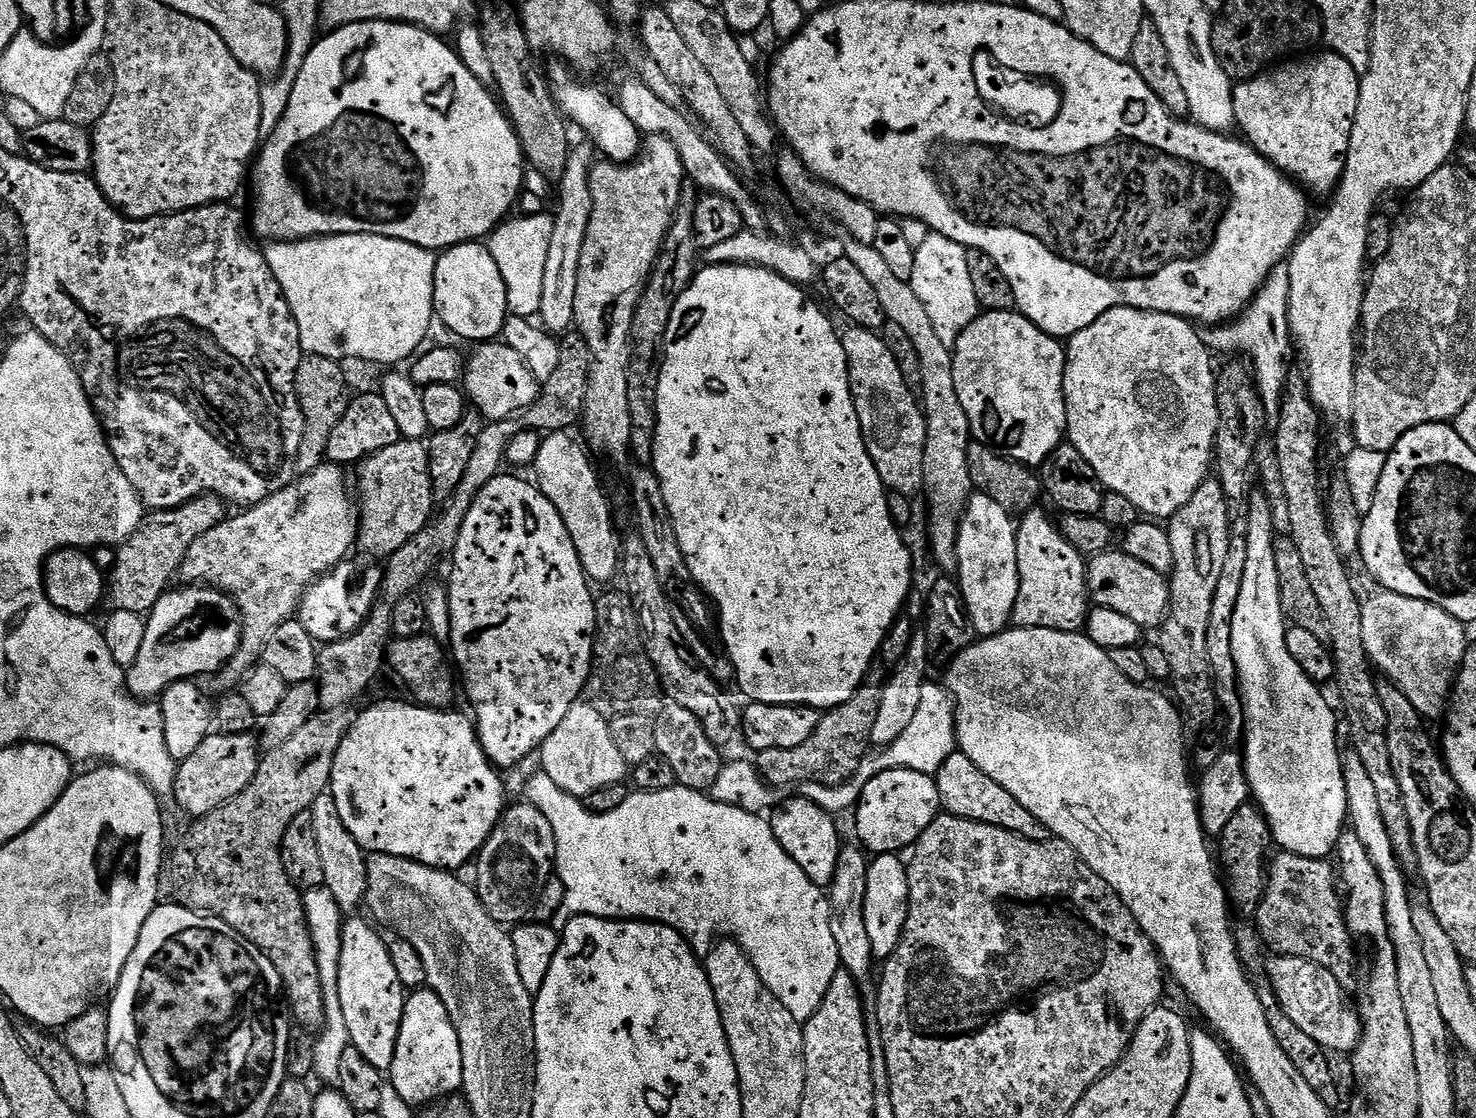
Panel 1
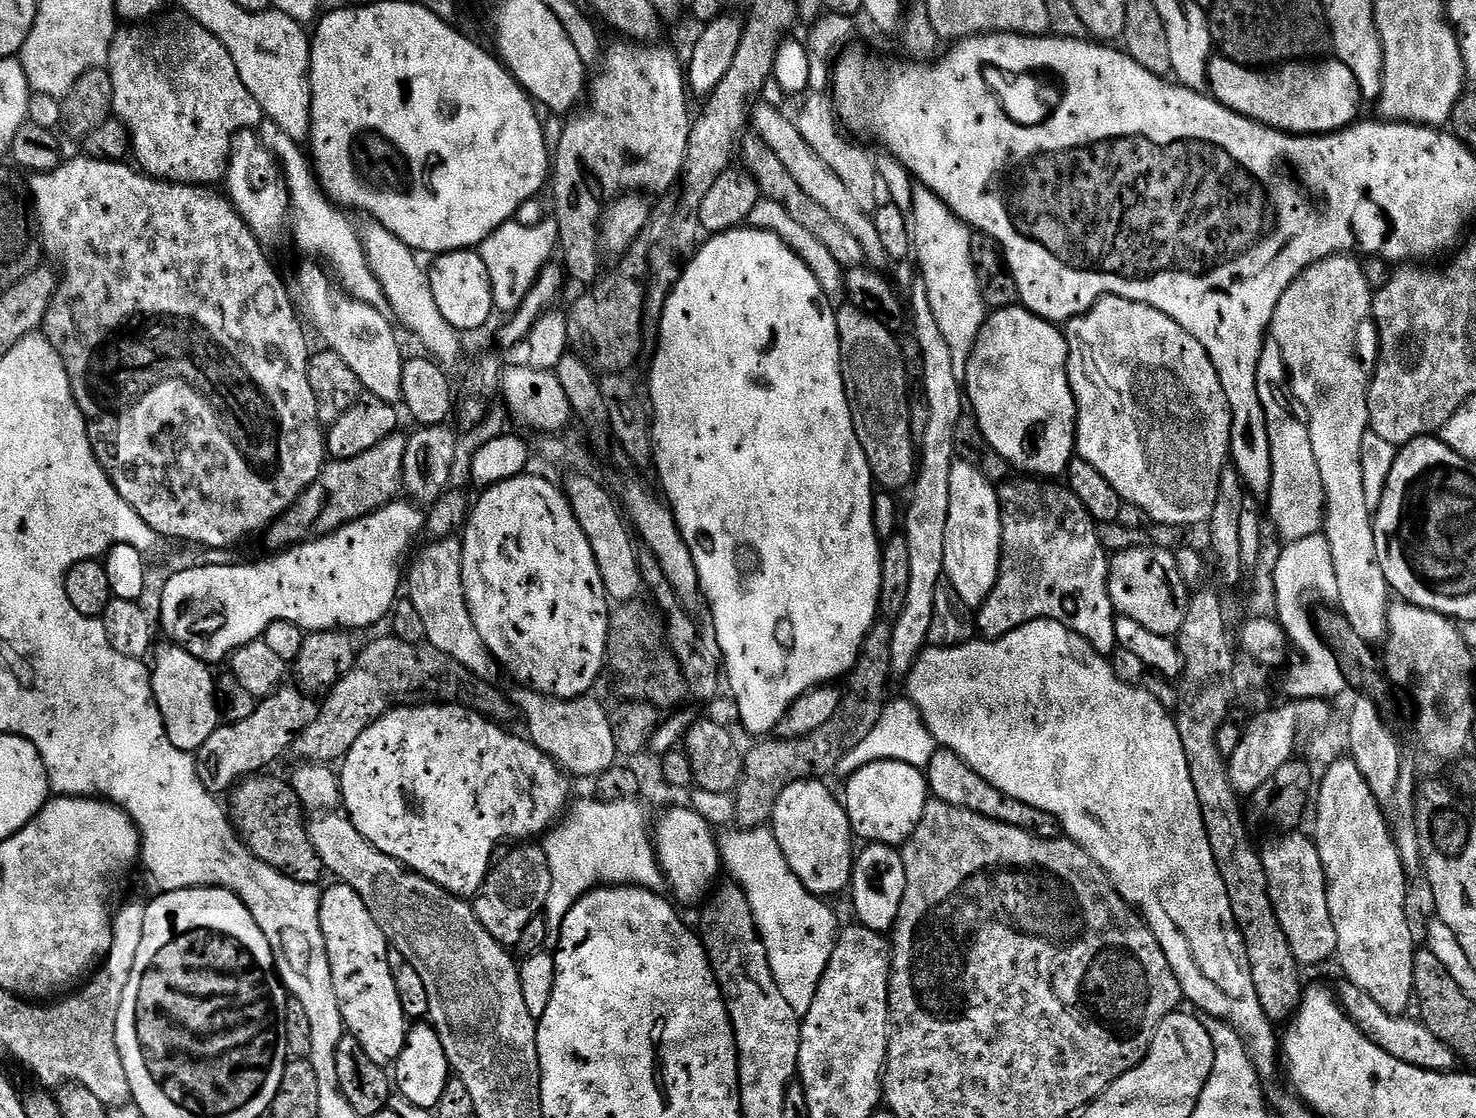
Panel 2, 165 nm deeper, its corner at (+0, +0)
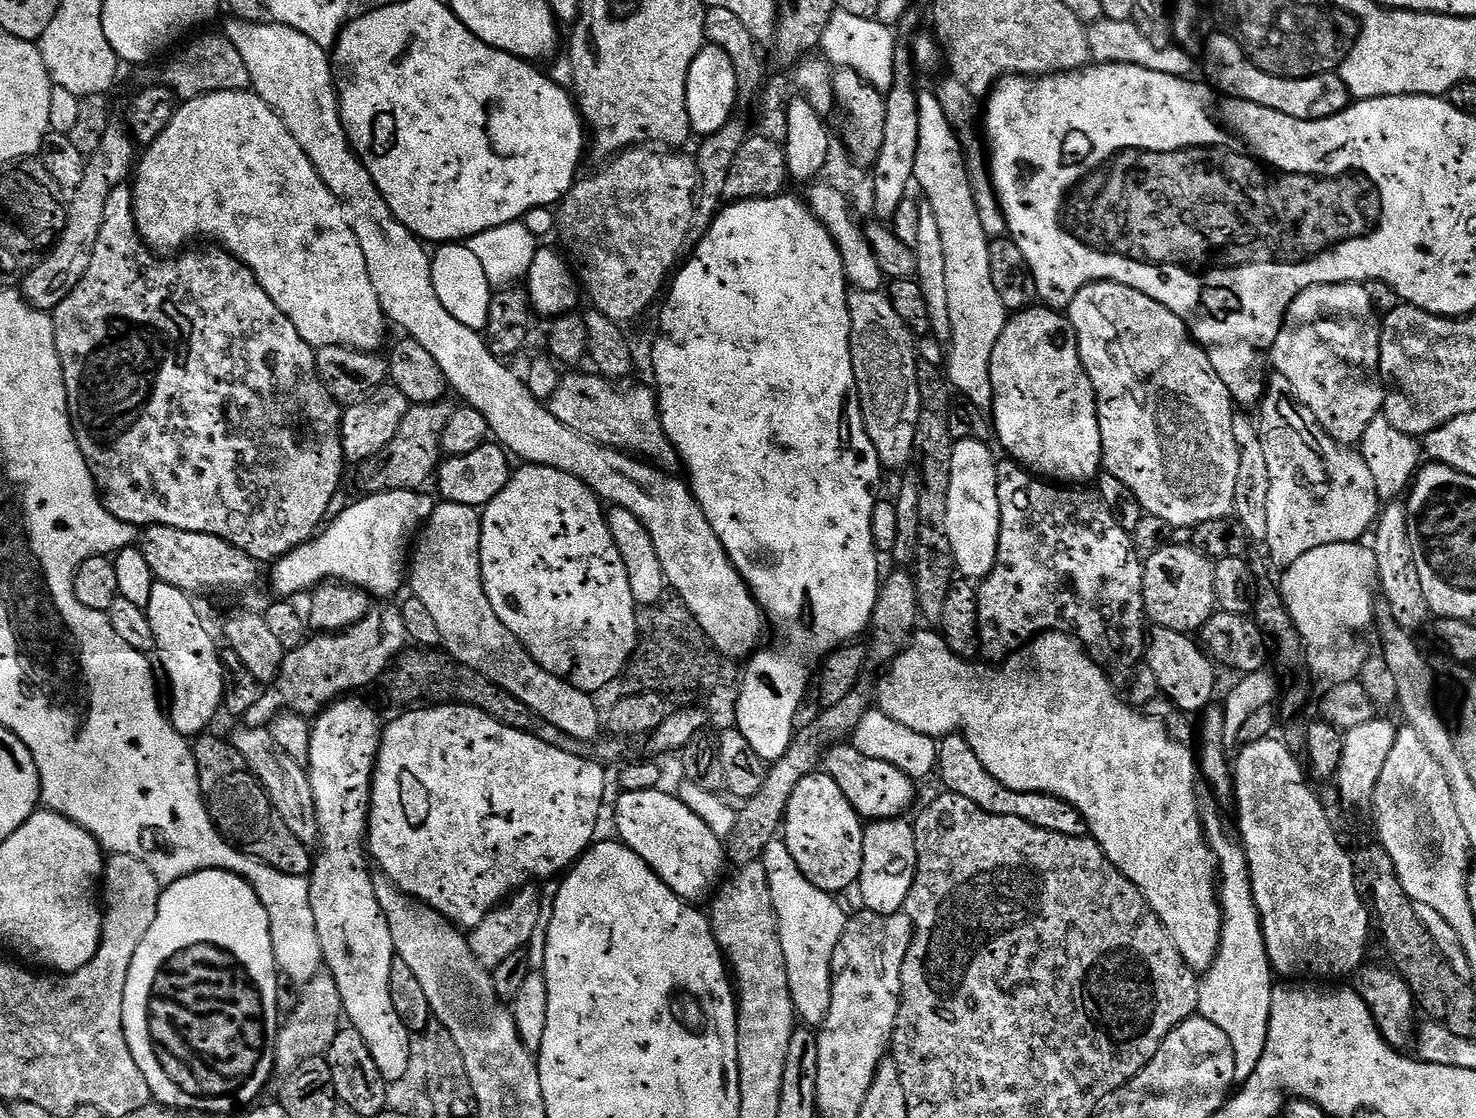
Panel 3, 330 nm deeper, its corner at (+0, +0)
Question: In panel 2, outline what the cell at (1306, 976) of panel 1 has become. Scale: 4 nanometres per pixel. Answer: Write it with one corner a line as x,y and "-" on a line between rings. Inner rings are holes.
1341,979
1339,983
1340,985
1335,985
1334,991
1341,1008
1355,1022
1358,1030
1362,1030
1362,1034
1366,1034
1366,1038
1374,1042
1374,1046
1382,1046
1386,1054
1394,1054
1394,1058
1410,1066
1418,1066
1431,1072
1452,1072
1455,1069
1458,1057
1454,1050
1450,1050
1450,1046
1446,1046
1442,1038
1434,1038
1434,1034
1430,1034
1428,1027
1419,1019
1408,1020
1407,1015
1392,1016
1386,1010
1382,1010
1382,1006
1378,1006
1378,1002
1370,998
1370,994
1358,990
1358,986
1354,986
1349,980

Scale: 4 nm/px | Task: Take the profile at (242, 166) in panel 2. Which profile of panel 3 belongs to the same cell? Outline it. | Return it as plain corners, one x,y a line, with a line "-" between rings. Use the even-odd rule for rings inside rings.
211,92
205,96
199,96
193,100
183,101
177,107
172,116
170,126
158,134
158,138
148,148
143,149
138,163
134,168
134,181
131,185
132,205
134,206
134,218
136,229
141,240
157,254
176,254
181,251
191,240
199,236
213,236
215,243
236,256
248,269
255,274
262,290
270,294
274,306
294,322
294,330
302,334
302,338
313,348
325,348
326,346
342,346
343,348
357,348
359,352
376,352
379,344
384,340
384,324
386,317
382,306
378,302
378,294
374,294
374,282
370,282
370,270
366,270
366,258
362,258
362,246
358,246
358,238
350,230
350,226
344,217
344,209
340,207
340,201
336,195
329,190
326,182
314,170
310,158
306,158
306,150
294,142
294,134
286,130
282,118
255,92

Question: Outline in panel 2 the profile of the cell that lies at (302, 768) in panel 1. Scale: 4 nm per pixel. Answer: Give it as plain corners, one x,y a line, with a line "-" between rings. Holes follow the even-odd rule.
385,634
381,640
376,640
373,644
368,644
359,649
356,654
356,666
344,675
338,683
330,689
323,697
319,705
316,717
298,734
298,738
292,741
290,749
291,755
297,756
297,761
310,764
331,765
335,762
343,761
344,756
358,742
358,734
366,730
378,718
382,718
393,708
405,706
415,706
418,704
457,704
463,708
473,708
480,715
488,717
489,720
501,725
511,725
511,720
518,716
518,709
512,703
509,693
499,692
495,683
478,678
462,662
454,662
450,654
442,654
434,645
427,642
423,644
411,644
402,642
398,637

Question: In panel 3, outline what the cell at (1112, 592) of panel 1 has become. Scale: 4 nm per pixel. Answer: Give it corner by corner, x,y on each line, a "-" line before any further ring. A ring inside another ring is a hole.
1175,542
1165,544
1147,557
1143,561
1144,577
1140,586
1145,617
1157,628
1169,628
1185,634
1203,628
1216,608
1212,565
1213,561
1201,552

